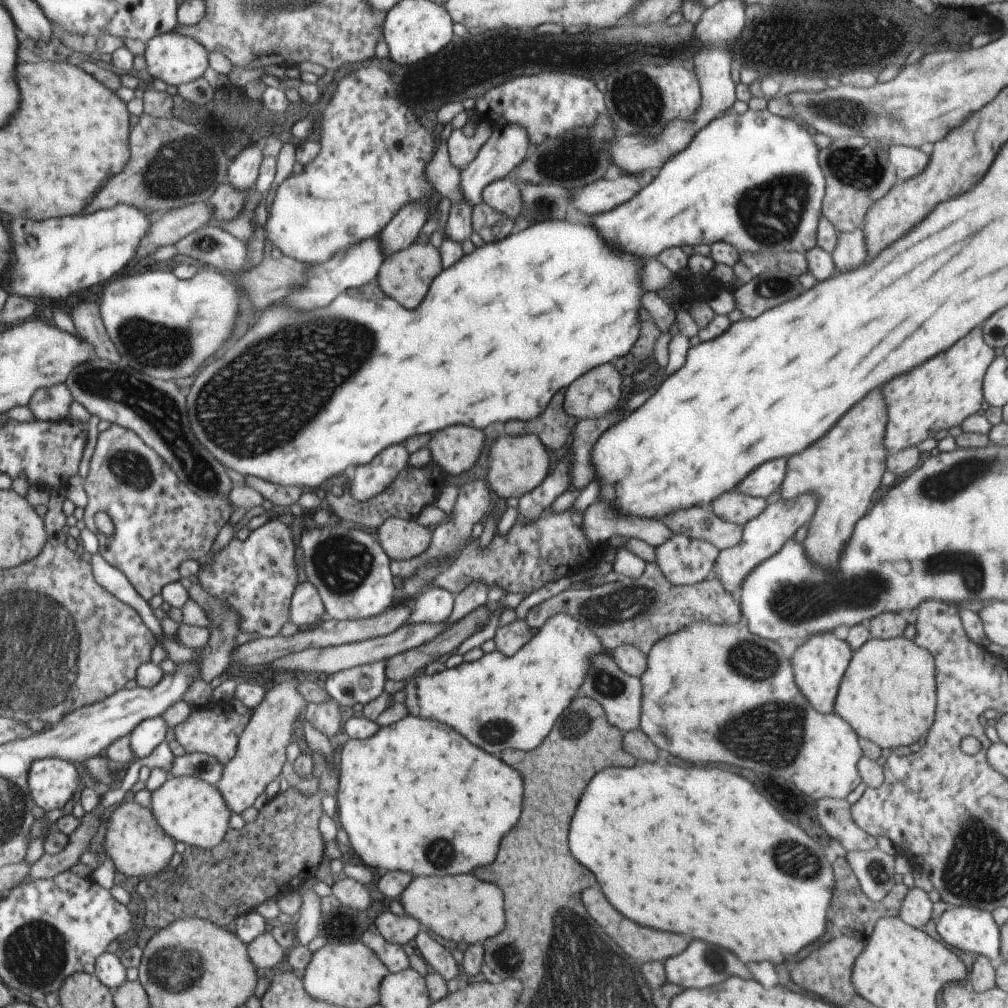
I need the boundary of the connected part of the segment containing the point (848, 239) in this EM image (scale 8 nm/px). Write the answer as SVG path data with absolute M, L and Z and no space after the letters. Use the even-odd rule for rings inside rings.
M855 230L851 233L839 233L837 245L831 252L836 274L856 270L866 262L865 240L863 230Z

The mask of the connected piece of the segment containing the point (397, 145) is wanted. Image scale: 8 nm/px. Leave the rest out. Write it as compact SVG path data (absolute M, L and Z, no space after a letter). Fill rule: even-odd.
M374 62L338 77L336 89L323 110L318 155L276 190L265 232L273 248L307 265L319 265L337 252L376 237L402 207L424 200L428 219L437 212L441 196L427 179L425 168L437 146L446 144L445 134L438 140L434 131L427 129L410 107L396 98L397 90L390 75Z

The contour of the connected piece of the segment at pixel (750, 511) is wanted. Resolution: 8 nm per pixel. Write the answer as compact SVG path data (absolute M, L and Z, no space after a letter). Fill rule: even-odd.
M728 491L711 504L713 513L726 522L744 526L765 511L766 499Z

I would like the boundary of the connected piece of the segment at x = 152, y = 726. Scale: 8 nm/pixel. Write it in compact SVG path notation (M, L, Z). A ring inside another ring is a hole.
M161 716L143 720L138 727L134 728L129 739L130 748L136 759L150 756L150 753L164 741L168 728Z

